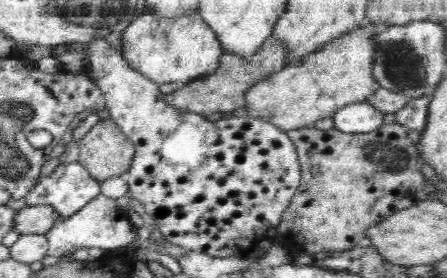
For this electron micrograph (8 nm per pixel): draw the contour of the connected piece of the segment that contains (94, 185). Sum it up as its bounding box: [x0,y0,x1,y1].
[26,161,101,219]

